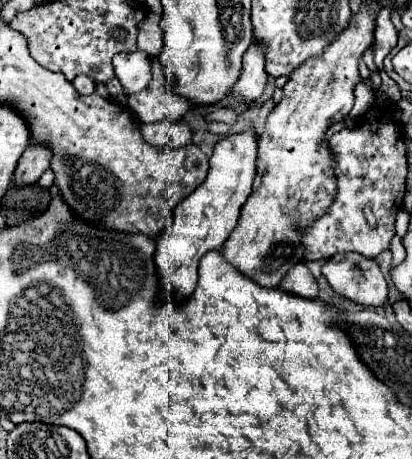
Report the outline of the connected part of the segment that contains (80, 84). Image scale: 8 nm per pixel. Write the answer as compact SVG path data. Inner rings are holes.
M79 76L79 78L75 78L73 80L73 86L75 86L75 90L79 92L79 94L93 94L95 92L95 80L93 78L89 78L89 76Z

